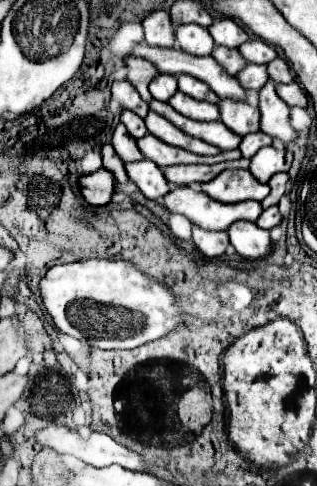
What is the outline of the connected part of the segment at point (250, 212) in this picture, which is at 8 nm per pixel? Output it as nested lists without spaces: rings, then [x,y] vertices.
[[[177,187],[165,195],[165,207],[169,213],[185,215],[193,225],[207,231],[227,231],[235,221],[257,221],[261,215],[259,201],[239,201],[239,203],[221,203],[207,197],[203,191],[191,187]]]

